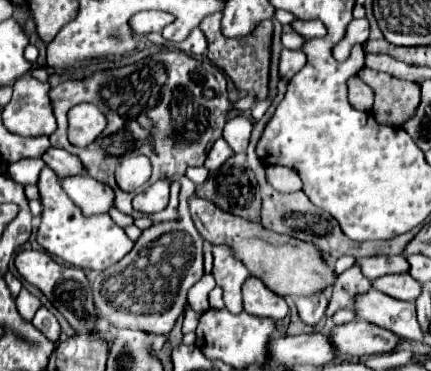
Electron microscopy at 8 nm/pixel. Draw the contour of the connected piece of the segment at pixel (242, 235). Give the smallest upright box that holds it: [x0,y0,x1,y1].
[189,194,333,296]

